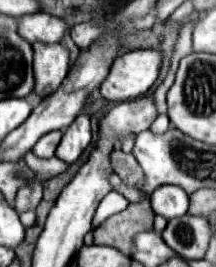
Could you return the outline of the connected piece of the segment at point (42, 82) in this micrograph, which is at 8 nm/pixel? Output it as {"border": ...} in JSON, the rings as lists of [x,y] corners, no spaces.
{"border":[[[34,44],[34,94],[50,96],[68,74],[68,50],[62,44]]]}

